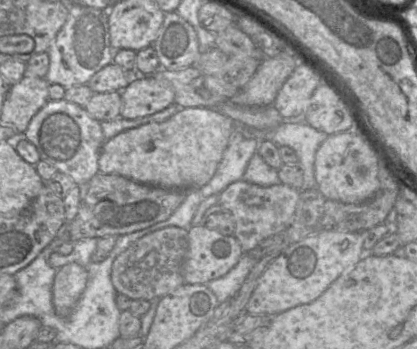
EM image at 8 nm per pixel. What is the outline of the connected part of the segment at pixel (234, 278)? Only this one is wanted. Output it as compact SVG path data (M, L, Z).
M244 254L226 275L205 284L222 303L233 297L258 261Z

